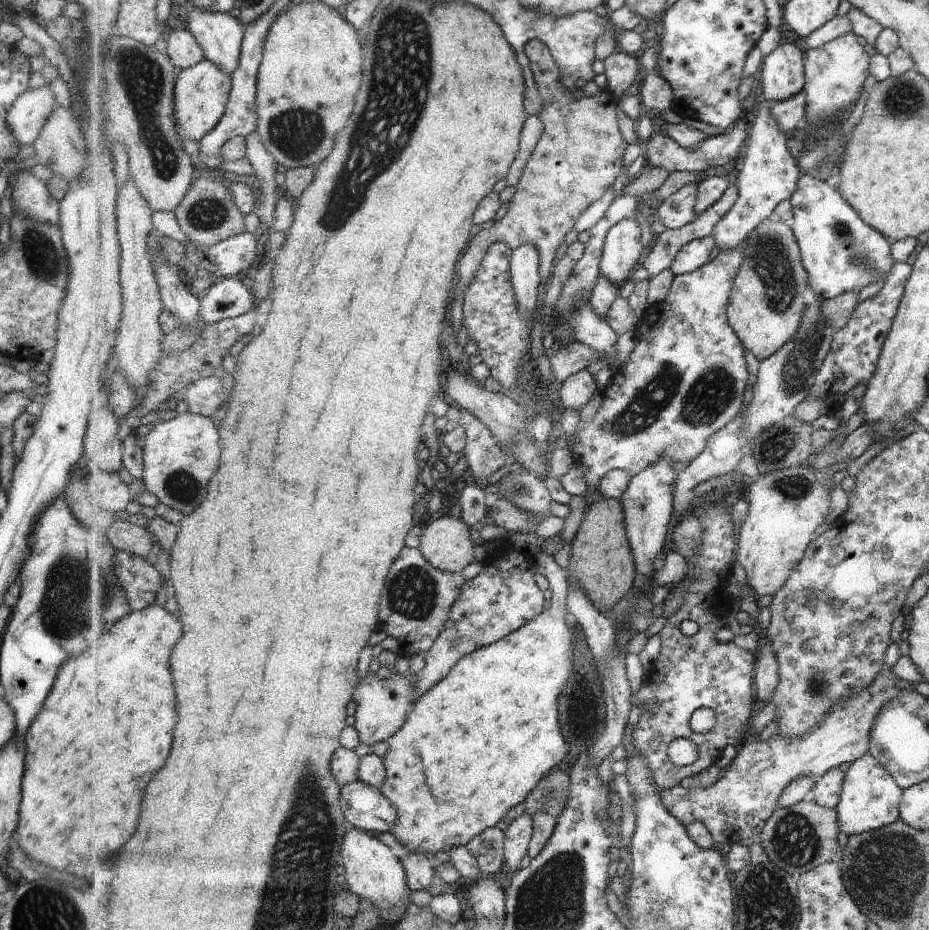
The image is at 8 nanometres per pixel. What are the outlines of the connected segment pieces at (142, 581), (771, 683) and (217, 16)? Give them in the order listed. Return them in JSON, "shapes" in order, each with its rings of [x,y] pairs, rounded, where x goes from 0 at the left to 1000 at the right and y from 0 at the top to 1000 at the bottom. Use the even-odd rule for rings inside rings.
{"shapes":[[[[126,591],[124,613],[142,657],[172,648],[169,639],[175,635],[178,626],[169,611],[165,611],[164,601]]],[[[821,683],[812,702],[815,709],[813,723],[815,748],[819,751],[819,754],[830,756],[830,751],[839,738],[839,714],[834,699]]],[[[209,5],[199,27],[219,52],[221,63],[250,82],[257,72],[265,28],[249,15],[216,11]]]]}

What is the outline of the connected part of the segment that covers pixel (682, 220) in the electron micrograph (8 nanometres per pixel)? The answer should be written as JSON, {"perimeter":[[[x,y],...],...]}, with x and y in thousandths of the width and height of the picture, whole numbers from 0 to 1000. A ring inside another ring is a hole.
{"perimeter":[[[743,197],[720,211],[709,223],[709,238],[717,246],[733,246],[750,234],[751,198]]]}

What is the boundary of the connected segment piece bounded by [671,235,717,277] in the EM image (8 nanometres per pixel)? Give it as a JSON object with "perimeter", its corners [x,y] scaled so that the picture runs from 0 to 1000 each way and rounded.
{"perimeter":[[[769,253],[748,257],[740,262],[722,284],[726,298],[749,292],[761,285],[766,281],[765,271],[770,265],[772,265],[772,258]]]}

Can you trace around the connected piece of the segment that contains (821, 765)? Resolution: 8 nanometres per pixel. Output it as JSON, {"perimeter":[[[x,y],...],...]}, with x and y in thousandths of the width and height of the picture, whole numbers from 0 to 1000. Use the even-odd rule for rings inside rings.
{"perimeter":[[[950,718],[942,733],[927,746],[897,758],[884,783],[875,783],[867,794],[845,796],[843,791],[832,789],[822,798],[801,798],[772,843],[745,849],[734,844],[712,848],[714,865],[740,890],[746,884],[757,884],[772,908],[787,911],[805,901],[811,906],[819,906],[825,886],[840,868],[841,856],[854,839],[860,834],[887,834],[892,828],[912,819],[916,824],[936,810],[938,785],[950,757],[968,748],[974,738],[956,718]]]}

